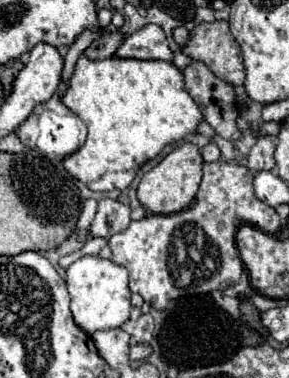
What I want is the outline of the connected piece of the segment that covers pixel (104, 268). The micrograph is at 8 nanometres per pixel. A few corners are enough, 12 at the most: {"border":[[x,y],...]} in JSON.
{"border":[[86,255],[68,267],[76,325],[96,331],[130,317],[124,267]]}

